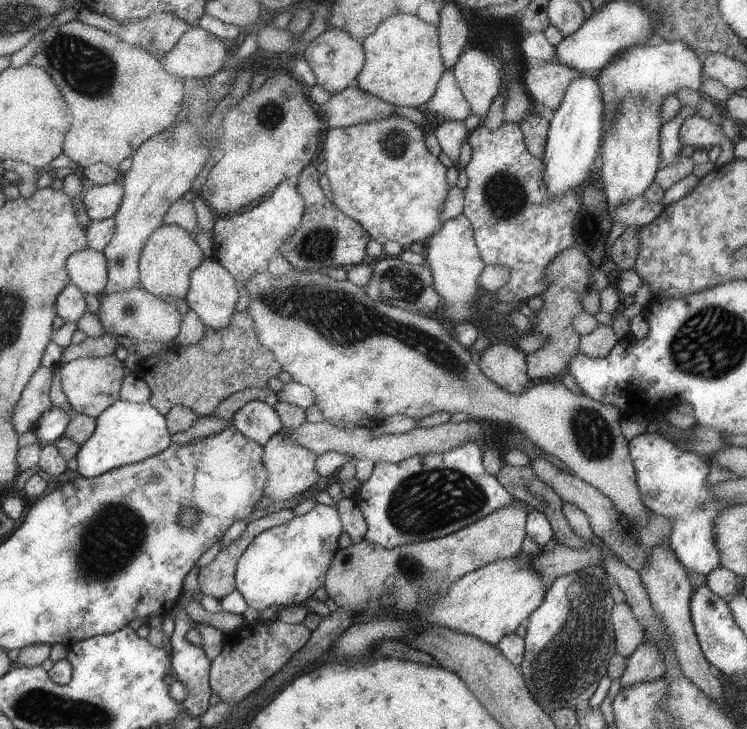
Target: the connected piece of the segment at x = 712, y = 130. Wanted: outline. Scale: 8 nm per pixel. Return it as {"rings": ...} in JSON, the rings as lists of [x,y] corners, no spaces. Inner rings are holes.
{"rings":[[[698,114],[688,116],[680,127],[679,133],[683,147],[694,146],[696,149],[709,149],[717,144],[722,146],[726,139],[726,133],[721,125]]]}

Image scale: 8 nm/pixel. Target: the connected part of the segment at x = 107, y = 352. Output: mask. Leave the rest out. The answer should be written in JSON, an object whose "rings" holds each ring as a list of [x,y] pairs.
{"rings":[[[106,333],[96,338],[86,337],[86,340],[82,340],[82,344],[70,343],[70,346],[62,349],[60,365],[80,357],[112,356],[119,346],[120,341]]]}

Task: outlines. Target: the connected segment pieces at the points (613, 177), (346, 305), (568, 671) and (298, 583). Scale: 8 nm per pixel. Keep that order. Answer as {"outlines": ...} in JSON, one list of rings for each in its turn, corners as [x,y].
{"outlines":[[[[665,41],[657,46],[645,43],[628,48],[594,77],[603,89],[604,103],[602,151],[599,152],[602,162],[596,175],[600,175],[600,185],[612,211],[643,196],[655,182],[661,167],[661,106],[667,96],[678,94],[680,89],[700,90],[703,61],[699,53],[684,42]]],[[[293,268],[284,276],[274,277],[268,269],[256,270],[241,285],[237,282],[239,288],[246,290],[248,308],[245,311],[255,321],[259,340],[274,352],[294,382],[308,385],[314,391],[315,405],[322,410],[324,421],[344,424],[352,421],[355,426],[373,428],[394,415],[420,420],[436,412],[466,412],[478,422],[492,422],[511,432],[524,434],[534,446],[558,458],[567,471],[609,498],[614,508],[637,529],[650,522],[652,513],[648,512],[639,489],[630,441],[620,426],[623,413],[616,404],[604,404],[589,396],[574,394],[558,379],[533,382],[520,394],[512,394],[483,372],[478,372],[472,354],[456,342],[438,320],[373,301],[364,287],[348,280],[333,279],[324,271]]],[[[587,566],[564,576],[559,576],[549,585],[544,602],[529,616],[526,630],[524,660],[520,665],[527,687],[531,689],[532,696],[543,705],[548,712],[564,707],[574,708],[578,702],[588,700],[598,682],[604,678],[608,662],[614,656],[614,631],[610,610],[614,606],[610,594],[610,582],[604,567]]],[[[316,504],[310,512],[294,516],[284,524],[276,525],[261,532],[244,550],[236,564],[234,573],[236,588],[247,599],[248,605],[258,611],[271,607],[279,609],[290,605],[302,605],[313,598],[314,592],[324,584],[324,574],[332,564],[332,558],[339,549],[338,539],[344,532],[337,505]]]]}

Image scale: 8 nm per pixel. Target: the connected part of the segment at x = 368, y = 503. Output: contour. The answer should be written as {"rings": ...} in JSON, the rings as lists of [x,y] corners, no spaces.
{"rings":[[[472,442],[460,444],[444,454],[416,454],[396,464],[376,462],[370,478],[356,485],[350,493],[367,522],[365,539],[387,549],[446,536],[506,508],[508,504],[516,504],[516,498],[503,487],[498,477],[487,472],[483,464],[483,446]]]}

